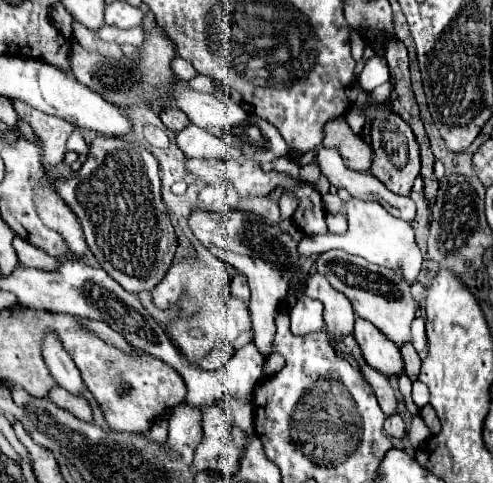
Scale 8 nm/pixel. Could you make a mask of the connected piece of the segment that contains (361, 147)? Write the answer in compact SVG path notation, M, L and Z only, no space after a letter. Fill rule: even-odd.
M344 116L332 118L324 126L324 146L336 148L350 170L368 172L372 162L372 148L358 134L352 132Z

